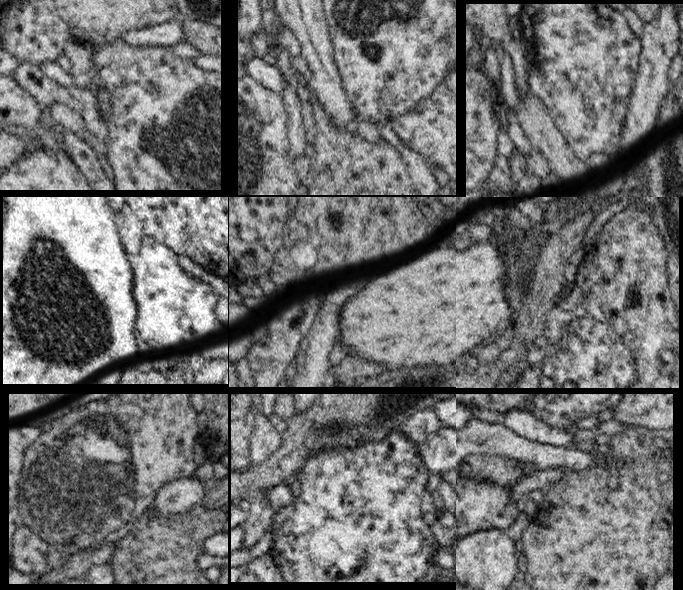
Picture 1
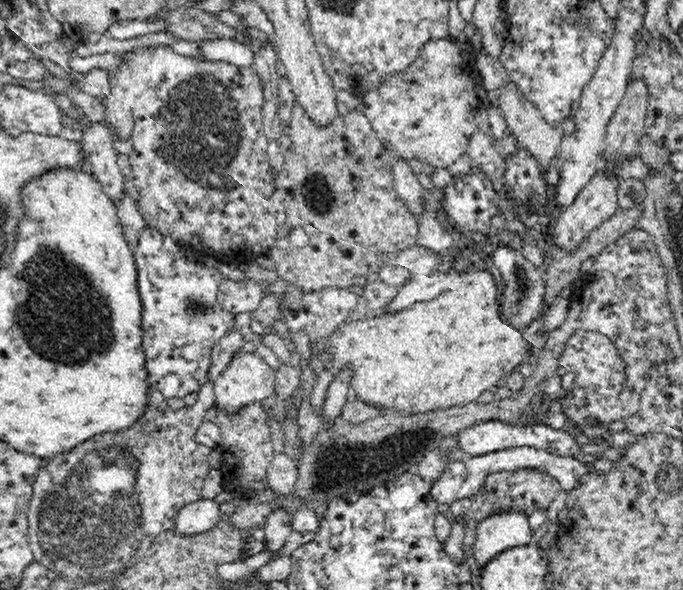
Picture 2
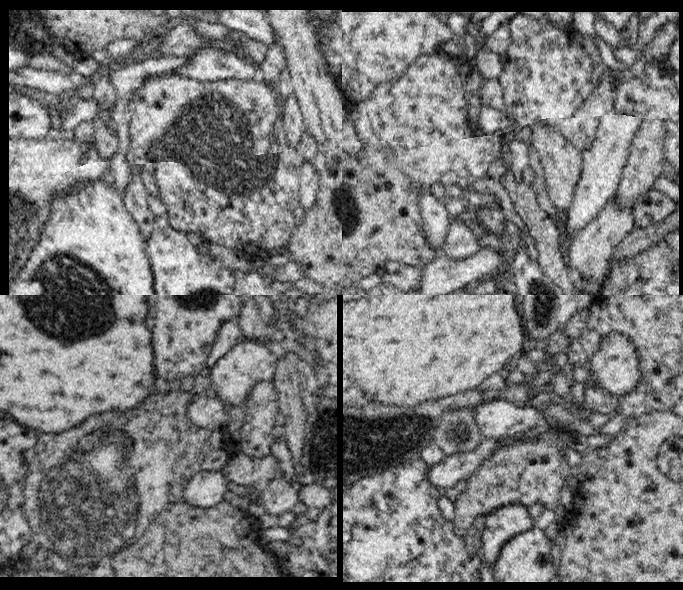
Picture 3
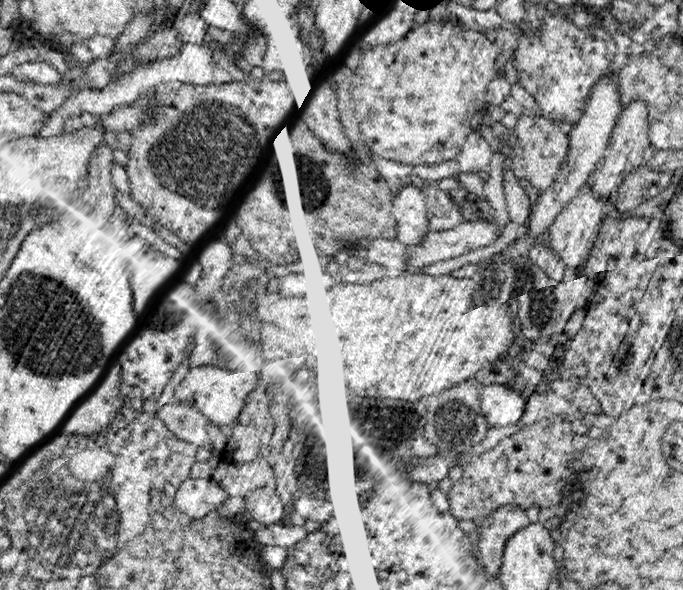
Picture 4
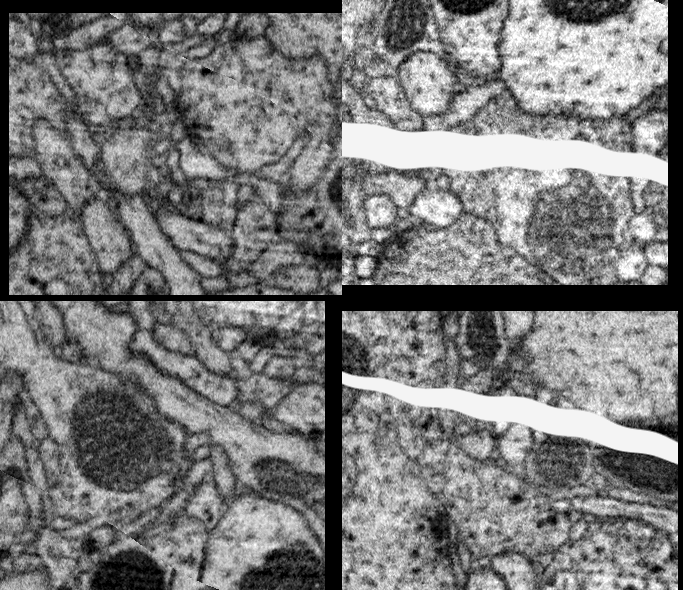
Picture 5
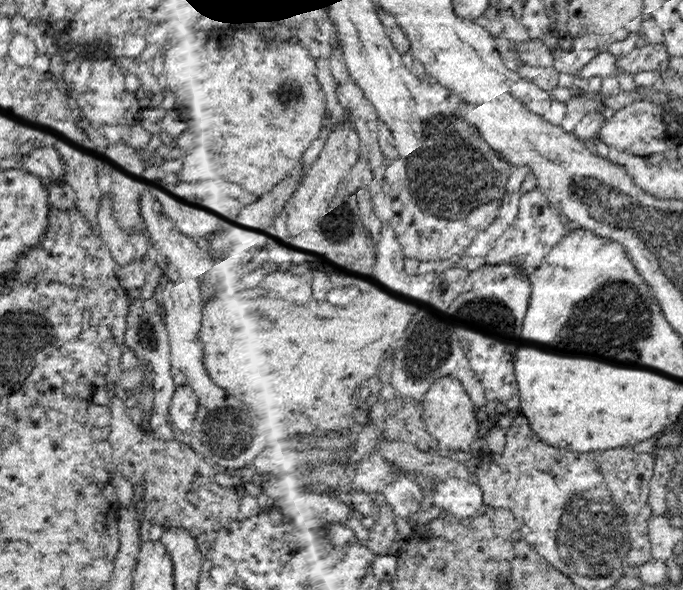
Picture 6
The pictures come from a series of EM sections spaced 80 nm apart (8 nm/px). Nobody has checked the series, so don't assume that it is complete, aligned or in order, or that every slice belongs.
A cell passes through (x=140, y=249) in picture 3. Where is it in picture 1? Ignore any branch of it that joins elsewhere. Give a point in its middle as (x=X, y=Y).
(x=64, y=363)

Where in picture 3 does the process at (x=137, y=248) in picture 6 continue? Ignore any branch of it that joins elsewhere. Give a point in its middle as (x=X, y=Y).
(x=590, y=253)

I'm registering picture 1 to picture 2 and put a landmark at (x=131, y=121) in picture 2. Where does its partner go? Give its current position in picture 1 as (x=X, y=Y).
(x=117, y=118)

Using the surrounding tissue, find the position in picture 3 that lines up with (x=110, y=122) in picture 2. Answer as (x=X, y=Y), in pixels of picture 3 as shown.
(x=94, y=127)

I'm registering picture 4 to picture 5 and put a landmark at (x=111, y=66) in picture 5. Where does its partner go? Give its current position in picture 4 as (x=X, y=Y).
(x=560, y=56)

